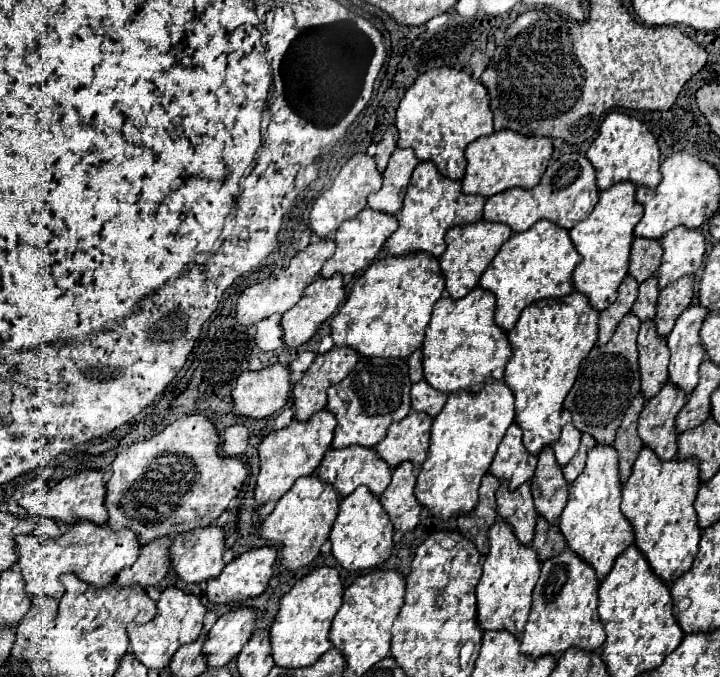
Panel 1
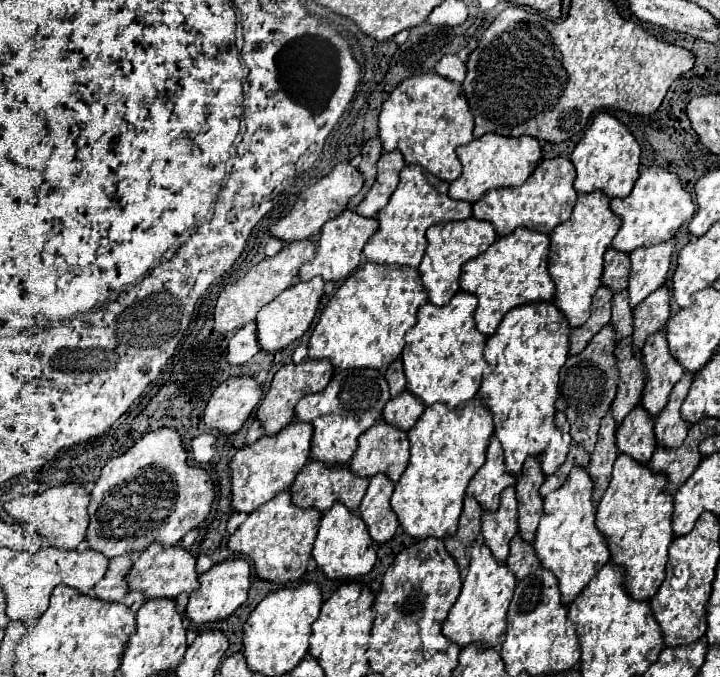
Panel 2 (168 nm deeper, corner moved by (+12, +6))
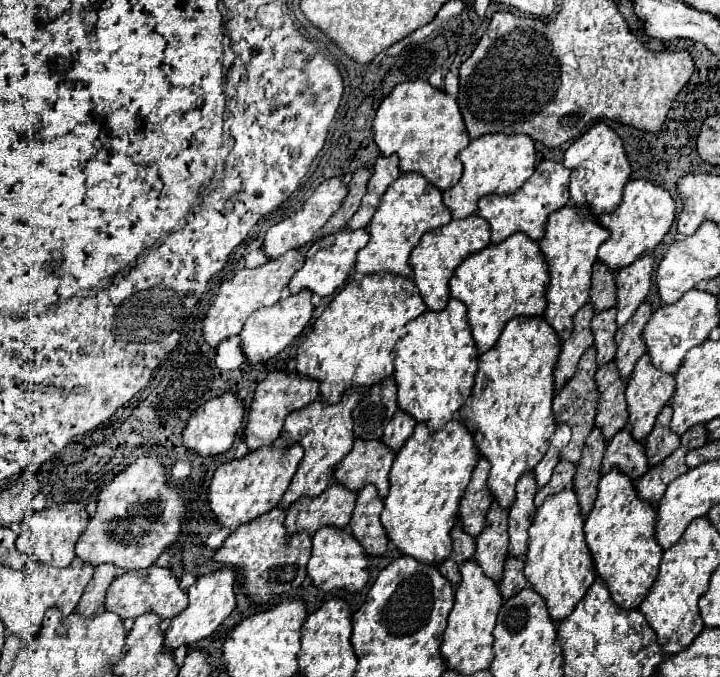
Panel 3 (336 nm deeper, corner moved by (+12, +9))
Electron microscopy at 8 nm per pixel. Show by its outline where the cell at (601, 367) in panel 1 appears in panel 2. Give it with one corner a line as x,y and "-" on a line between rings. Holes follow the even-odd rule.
608,324
590,340
590,344
580,354
568,356
564,368
560,370
560,398
556,402
556,408
568,416
572,442
582,444
588,454
592,454
594,450
600,420
610,410
612,400
616,396
618,370
614,366
614,348
614,328

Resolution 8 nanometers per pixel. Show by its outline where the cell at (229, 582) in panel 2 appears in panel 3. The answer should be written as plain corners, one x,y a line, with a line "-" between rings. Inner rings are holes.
222,567
214,573
200,575
196,583
188,587
188,607
176,615
166,629
166,647
176,649
180,645
192,645
202,637
208,637
236,607
234,587
238,583
238,571
232,567

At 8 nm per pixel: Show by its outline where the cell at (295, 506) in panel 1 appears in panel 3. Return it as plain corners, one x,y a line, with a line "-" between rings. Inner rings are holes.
274,507
272,511
252,519
250,523
236,527
214,555
218,563
226,567
234,567
242,573
246,593
252,597
254,603
262,607
268,607
278,599
272,595
288,595
296,591
306,577
306,565
308,565
310,549
312,549
310,547
312,535
306,531
288,535
284,527
284,517
286,517
286,511
280,507

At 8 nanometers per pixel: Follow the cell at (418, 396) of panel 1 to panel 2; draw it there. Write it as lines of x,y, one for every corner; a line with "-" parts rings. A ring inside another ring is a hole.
402,392
384,406
384,420
392,426
400,426
400,430
410,430
422,412
424,404
420,404
418,398
412,398
412,394

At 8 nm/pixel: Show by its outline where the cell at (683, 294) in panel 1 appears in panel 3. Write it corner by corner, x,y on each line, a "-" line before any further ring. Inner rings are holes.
642,303
636,311
636,315
632,315
632,319
620,327
616,331
616,365
620,369
620,375
622,379
628,379
632,369
634,369
634,363
640,359
640,355
646,353
646,343
642,339
642,331
644,331
644,325
652,319
652,303

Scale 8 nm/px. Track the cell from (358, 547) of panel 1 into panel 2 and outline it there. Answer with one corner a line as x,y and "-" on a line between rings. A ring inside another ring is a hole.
336,502
322,516
318,536
314,540
312,558
316,560
318,568
326,574
328,580
352,580
352,578
368,574
376,562
376,550
360,514

